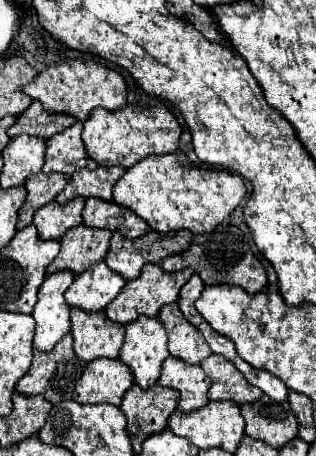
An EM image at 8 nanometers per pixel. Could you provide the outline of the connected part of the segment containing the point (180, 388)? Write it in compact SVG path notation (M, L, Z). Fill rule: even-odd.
M170 356L162 366L162 376L158 384L180 394L180 412L200 410L208 404L206 394L210 388L210 380L204 376L204 370L200 370L200 366L186 366L186 362L178 362L178 358Z

